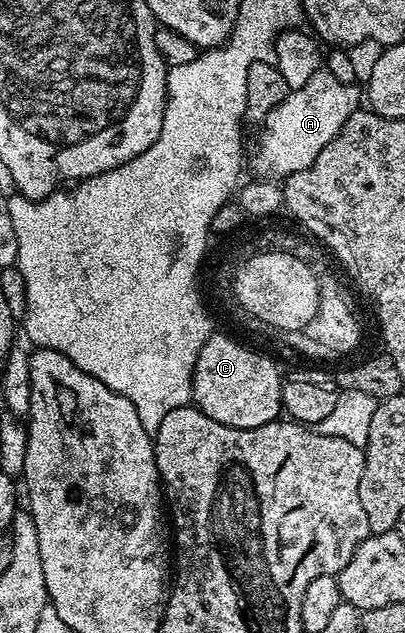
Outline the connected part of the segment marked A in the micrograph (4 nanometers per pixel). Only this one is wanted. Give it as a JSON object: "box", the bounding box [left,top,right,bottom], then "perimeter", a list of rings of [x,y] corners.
{"box":[253,68,363,180],"perimeter":[[[324,68],[318,70],[316,76],[311,76],[308,84],[304,84],[304,88],[296,88],[284,100],[280,100],[280,104],[276,104],[276,108],[272,108],[272,112],[268,112],[266,119],[257,127],[258,147],[254,150],[253,173],[267,180],[284,180],[288,175],[308,168],[308,164],[312,164],[312,160],[316,160],[316,156],[320,156],[320,152],[324,152],[324,148],[336,140],[348,116],[360,109],[363,98],[363,91],[355,83],[336,80],[336,76]]]}

